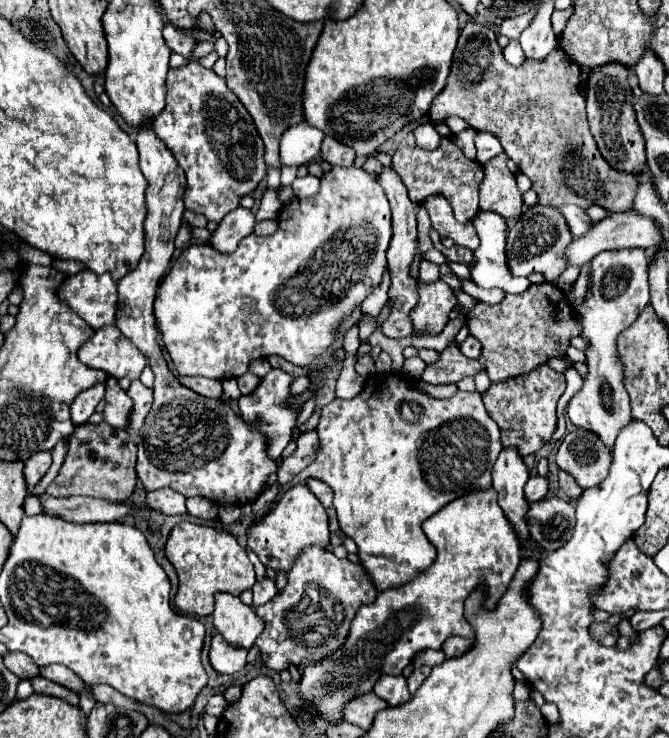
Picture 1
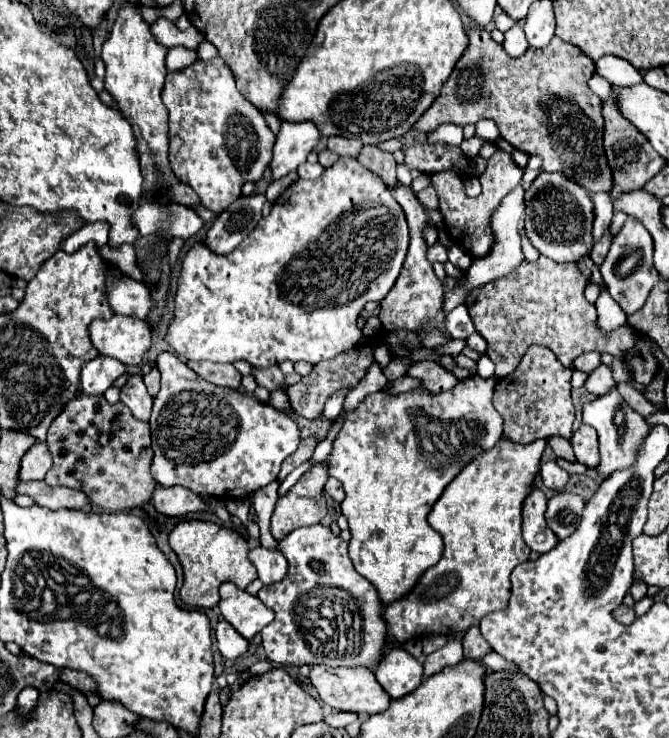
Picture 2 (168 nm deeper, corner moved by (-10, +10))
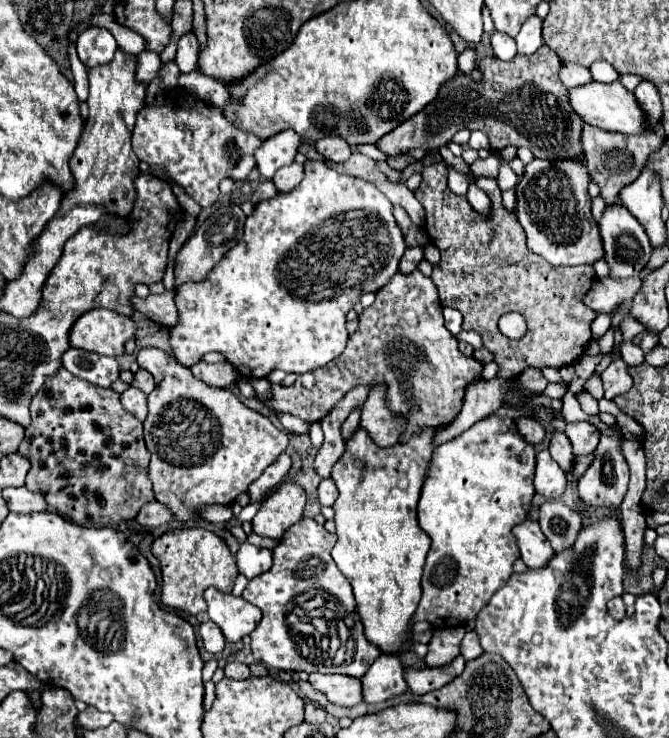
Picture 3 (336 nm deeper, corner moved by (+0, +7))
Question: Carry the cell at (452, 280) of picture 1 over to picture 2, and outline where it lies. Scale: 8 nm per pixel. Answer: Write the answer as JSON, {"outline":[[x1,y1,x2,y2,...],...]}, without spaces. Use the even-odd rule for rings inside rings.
{"outline":[[435,242,433,246,427,248,427,260,429,262,445,262,447,260,447,250,441,242]]}

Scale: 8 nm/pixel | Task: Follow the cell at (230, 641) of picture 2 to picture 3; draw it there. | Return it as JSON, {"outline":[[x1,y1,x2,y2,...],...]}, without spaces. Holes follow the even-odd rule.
{"outline":[[205,621,201,623,199,635,203,639,203,647,211,653,211,655,219,655,225,649,225,637,221,633,221,629,213,623,213,621]]}

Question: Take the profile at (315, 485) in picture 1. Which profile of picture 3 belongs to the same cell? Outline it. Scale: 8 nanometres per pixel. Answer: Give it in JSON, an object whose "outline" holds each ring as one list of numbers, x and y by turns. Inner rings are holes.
{"outline":[[323,479,319,483,319,501,321,505,333,505,337,499,337,487,331,479]]}

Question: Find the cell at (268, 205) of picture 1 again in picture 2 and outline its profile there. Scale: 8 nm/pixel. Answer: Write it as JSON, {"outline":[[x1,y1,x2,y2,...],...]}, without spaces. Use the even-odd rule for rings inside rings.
{"outline":[[281,122,269,164,273,180,295,172,297,166,307,160,307,154,317,146,319,138,321,134,311,122]]}

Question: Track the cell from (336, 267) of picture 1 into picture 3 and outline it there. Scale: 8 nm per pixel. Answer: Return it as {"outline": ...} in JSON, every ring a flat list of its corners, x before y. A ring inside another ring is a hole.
{"outline":[[307,161,305,163,305,177,293,191,279,193,273,199,267,199,267,201,261,201,255,205,255,211,247,217,243,237,237,241,235,247,231,247,229,253,225,253,225,257,215,265,215,269,205,277,205,281,199,281,199,283,189,281,189,283,175,289,175,305,179,311,179,321,177,321,177,325,173,325,169,329,171,355,181,365,191,367,191,365,199,363,205,353,217,351,217,353,223,353,227,357,227,361,247,379,267,377,275,369,283,369,287,373,297,373,297,375,307,373,307,371,315,371,315,369,327,365,329,361,333,361,335,357,341,355,341,351,347,345,347,337,349,337,349,333,345,329,347,313,355,307,355,303,365,293,375,293,383,285,389,283,389,279,399,269,399,261,401,261,405,249,407,249,407,245,405,245,403,235,395,223,393,207,391,207,389,199,377,187,373,187,369,181,341,175,335,169,329,169,323,161]]}

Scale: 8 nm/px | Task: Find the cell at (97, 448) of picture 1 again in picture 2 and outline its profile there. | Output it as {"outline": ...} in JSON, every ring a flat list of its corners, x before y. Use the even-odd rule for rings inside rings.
{"outline":[[79,390,75,394,75,398,69,400,63,406,61,414,51,422,45,444,53,456,53,466,49,468,49,472,43,480,49,486,67,486,67,488,85,492,89,496,91,504,99,510,119,512,119,510,143,506,151,500,153,490,157,488,157,482,149,474,149,466,151,466,151,458,153,458,149,424,143,420,137,420,123,402,109,404,103,394,83,394]]}

